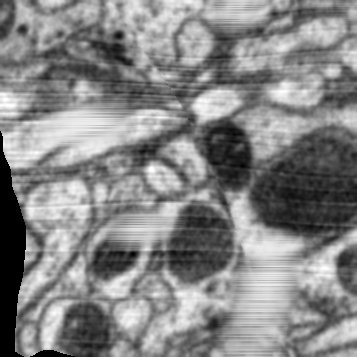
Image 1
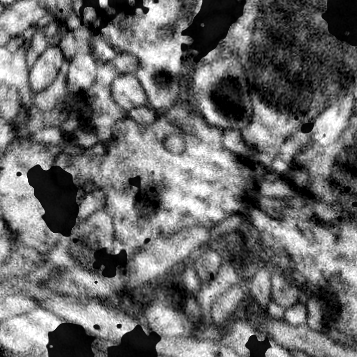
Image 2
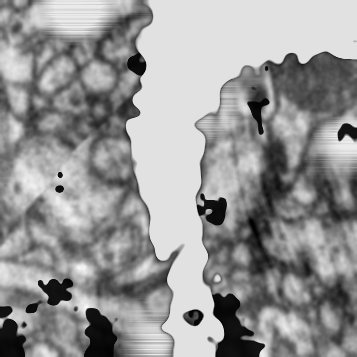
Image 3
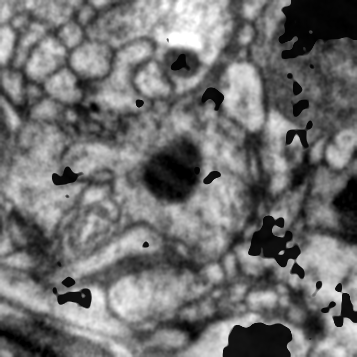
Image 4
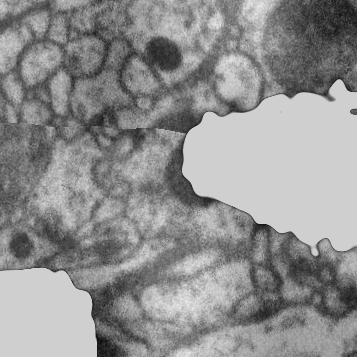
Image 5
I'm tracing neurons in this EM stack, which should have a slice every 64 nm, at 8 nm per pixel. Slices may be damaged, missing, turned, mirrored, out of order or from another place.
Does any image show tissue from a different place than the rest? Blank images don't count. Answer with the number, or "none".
1

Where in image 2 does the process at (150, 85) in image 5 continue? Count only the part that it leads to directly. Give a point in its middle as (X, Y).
(129, 92)

